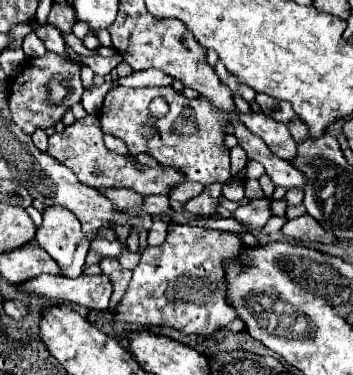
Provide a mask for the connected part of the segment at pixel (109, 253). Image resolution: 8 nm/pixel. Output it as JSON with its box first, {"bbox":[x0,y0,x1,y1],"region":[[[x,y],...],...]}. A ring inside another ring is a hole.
{"bbox":[85,238,125,266],"region":[[[95,238],[95,240],[91,242],[91,248],[89,248],[89,254],[87,254],[85,266],[99,264],[103,258],[117,258],[123,250],[125,250],[125,246],[123,246],[119,240],[109,242],[109,240]]]}

